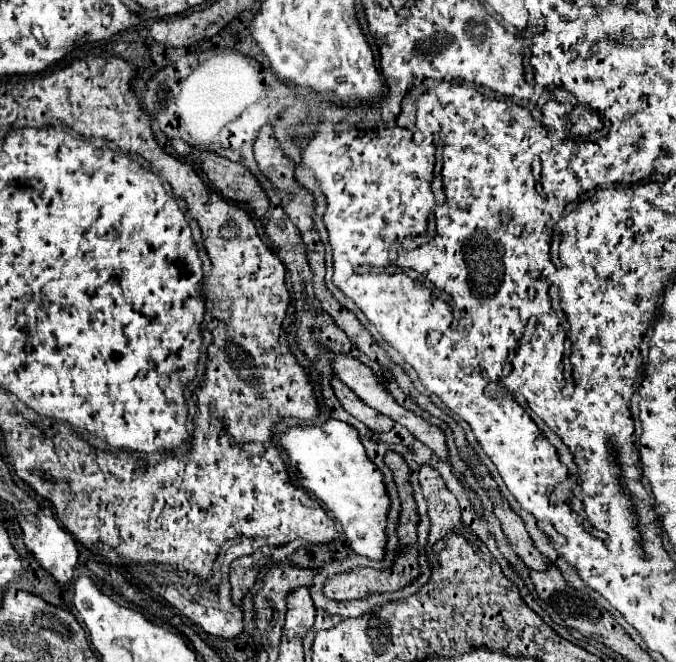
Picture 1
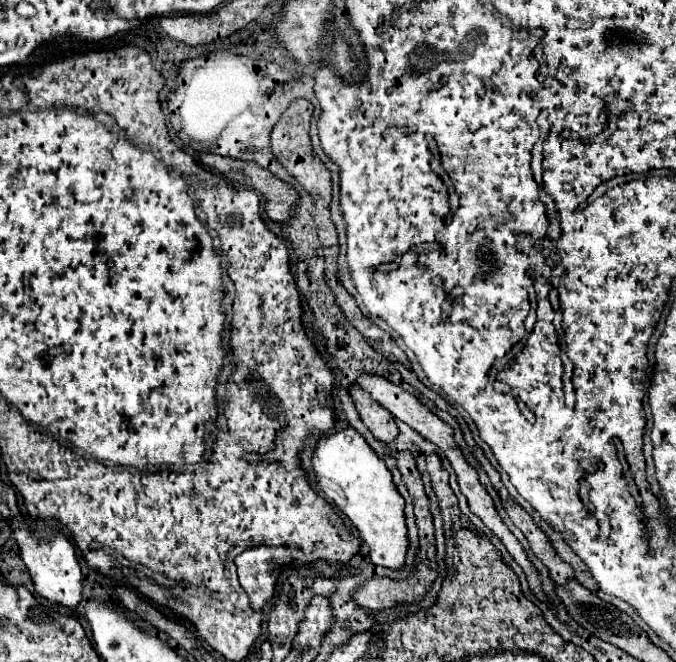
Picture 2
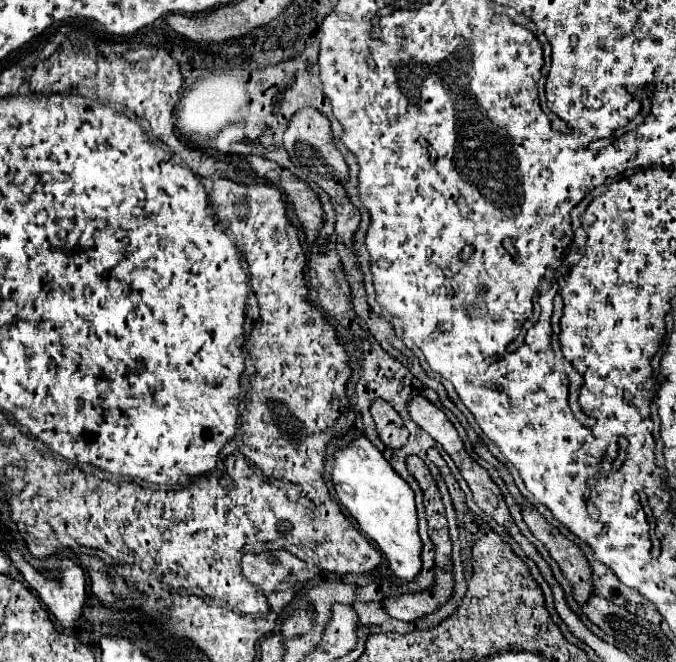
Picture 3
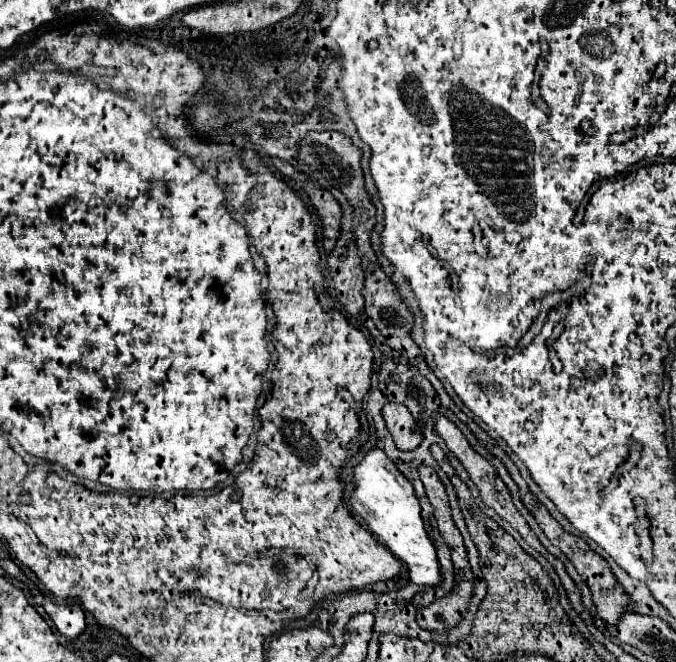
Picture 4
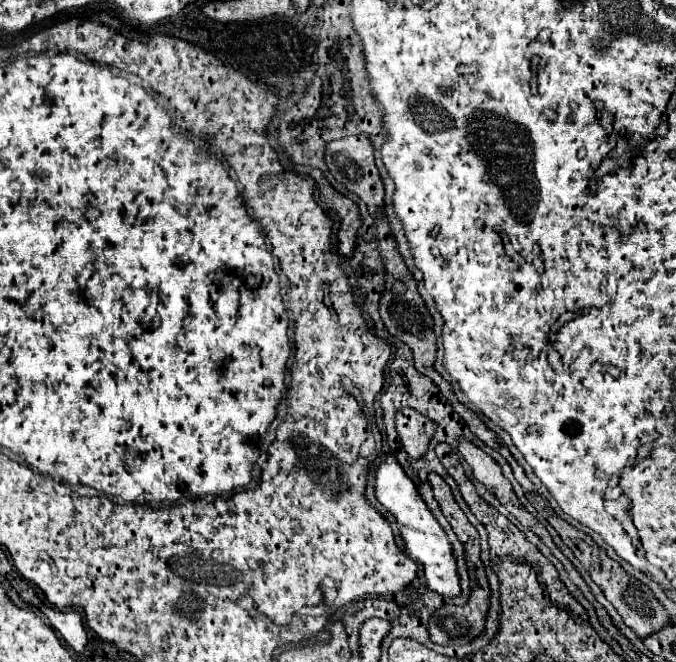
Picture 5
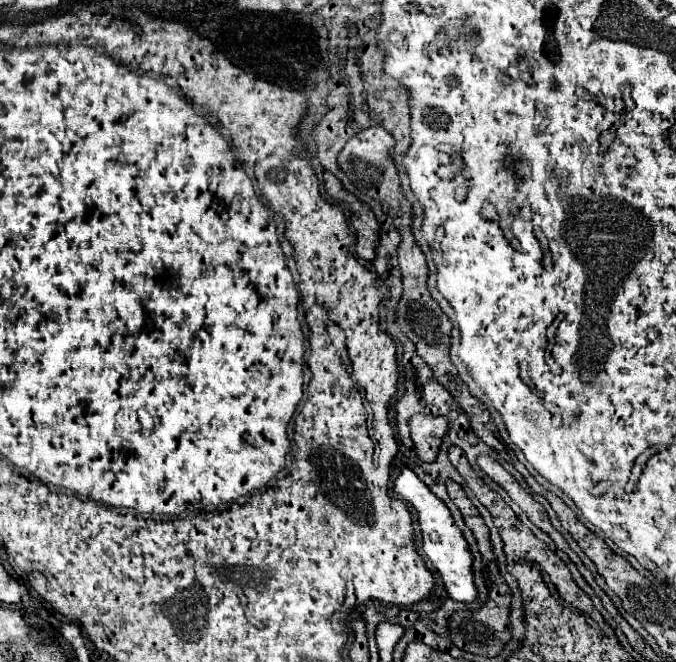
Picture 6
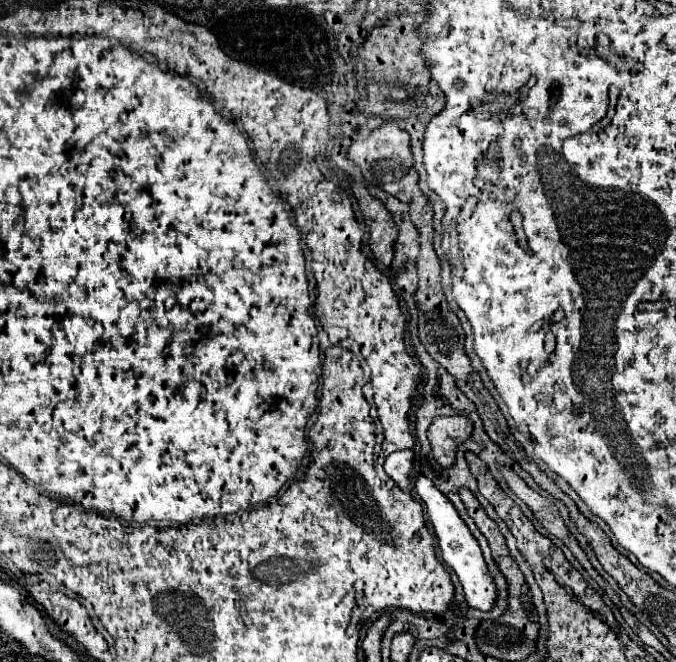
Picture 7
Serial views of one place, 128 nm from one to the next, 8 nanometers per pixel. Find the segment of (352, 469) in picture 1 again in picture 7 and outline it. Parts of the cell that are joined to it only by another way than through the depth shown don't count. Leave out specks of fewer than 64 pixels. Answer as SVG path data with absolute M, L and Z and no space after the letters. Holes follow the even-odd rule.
M416 476L414 478L414 492L416 496L422 500L424 508L426 508L426 514L428 514L428 520L430 524L434 526L434 534L436 534L436 546L440 550L440 556L444 560L444 564L458 576L458 582L464 590L464 598L466 598L466 604L470 608L478 608L478 610L484 610L488 612L492 606L494 606L494 600L496 600L496 588L492 584L492 578L488 574L488 568L484 564L484 558L482 558L482 550L476 542L476 538L470 534L468 526L464 524L464 520L458 516L456 508L452 506L452 502L426 478L426 476Z

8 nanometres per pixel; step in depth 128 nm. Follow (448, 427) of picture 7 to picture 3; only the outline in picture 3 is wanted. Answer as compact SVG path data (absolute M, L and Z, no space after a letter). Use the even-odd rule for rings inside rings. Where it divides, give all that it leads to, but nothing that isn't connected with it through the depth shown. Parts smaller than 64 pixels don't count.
M374 400L372 406L370 406L370 414L374 418L380 440L388 448L400 448L400 446L406 444L408 430L404 428L396 410L386 400ZM404 430L406 430L406 436L404 436Z

